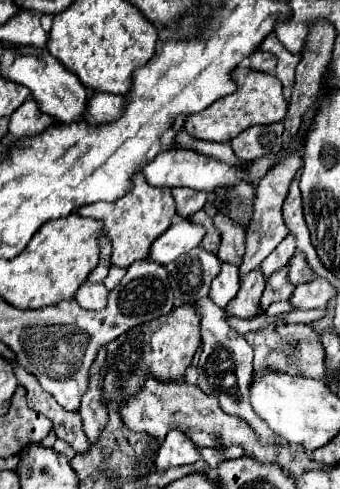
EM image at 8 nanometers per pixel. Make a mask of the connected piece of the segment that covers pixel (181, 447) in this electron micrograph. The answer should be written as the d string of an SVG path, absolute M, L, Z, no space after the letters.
M171 430L171 434L167 434L167 438L157 450L155 468L167 470L171 466L195 464L197 460L201 460L201 452L191 442L191 438L187 438L187 434L183 434L181 430Z

